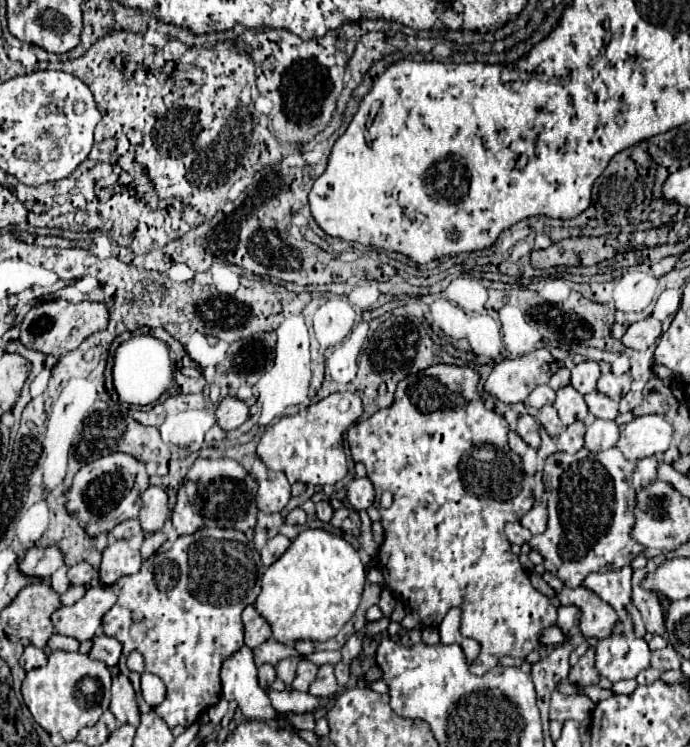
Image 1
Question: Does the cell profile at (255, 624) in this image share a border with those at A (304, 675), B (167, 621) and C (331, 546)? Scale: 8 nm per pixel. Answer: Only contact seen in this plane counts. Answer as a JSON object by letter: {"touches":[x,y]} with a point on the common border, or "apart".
{"A":"apart","B":{"touches":[243,621]},"C":{"touches":[264,618]}}

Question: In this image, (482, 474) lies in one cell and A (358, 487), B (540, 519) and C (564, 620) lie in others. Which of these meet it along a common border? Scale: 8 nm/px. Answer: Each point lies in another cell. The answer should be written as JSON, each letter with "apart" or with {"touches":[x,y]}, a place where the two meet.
{"A":{"touches":[373,488]},"B":{"touches":[525,513]},"C":{"touches":[556,615]}}

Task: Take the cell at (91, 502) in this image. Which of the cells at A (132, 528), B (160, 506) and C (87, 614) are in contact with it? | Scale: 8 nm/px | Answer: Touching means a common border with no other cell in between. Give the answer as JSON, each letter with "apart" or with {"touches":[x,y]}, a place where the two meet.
{"A":{"touches":[123,520]},"B":{"touches":[139,500]},"C":"apart"}

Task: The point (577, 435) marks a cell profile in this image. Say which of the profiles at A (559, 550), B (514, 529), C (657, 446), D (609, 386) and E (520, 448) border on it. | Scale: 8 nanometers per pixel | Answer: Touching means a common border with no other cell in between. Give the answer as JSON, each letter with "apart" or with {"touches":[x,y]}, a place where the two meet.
{"A":{"touches":[570,453]},"B":"apart","C":"apart","D":"apart","E":"apart"}

